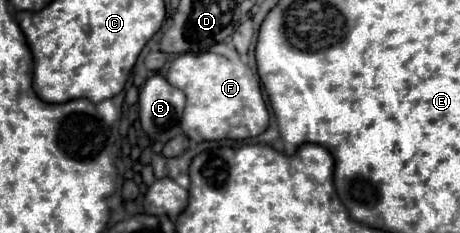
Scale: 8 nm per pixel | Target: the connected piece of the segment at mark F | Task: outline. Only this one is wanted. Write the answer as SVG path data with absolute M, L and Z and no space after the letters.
M215 44L207 52L183 54L175 58L165 78L175 88L181 88L187 96L181 128L195 142L243 140L259 136L269 126L269 114L261 94L259 76L241 62L237 50L229 44Z

